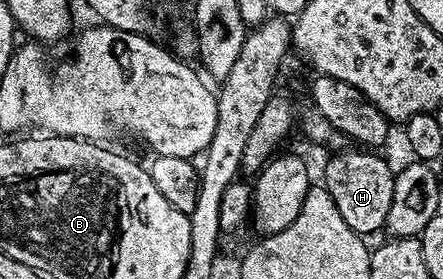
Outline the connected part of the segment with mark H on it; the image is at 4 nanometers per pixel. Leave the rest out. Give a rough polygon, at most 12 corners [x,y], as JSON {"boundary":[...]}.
{"boundary":[[339,149],[323,167],[345,225],[382,232],[396,172],[371,149]]}

